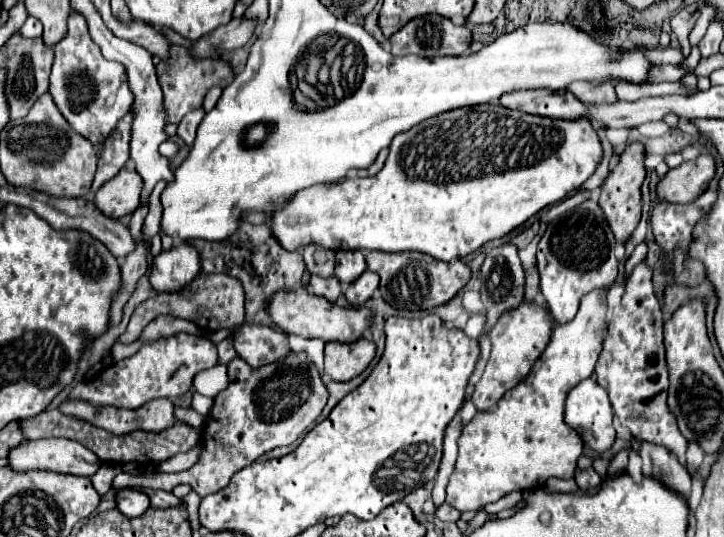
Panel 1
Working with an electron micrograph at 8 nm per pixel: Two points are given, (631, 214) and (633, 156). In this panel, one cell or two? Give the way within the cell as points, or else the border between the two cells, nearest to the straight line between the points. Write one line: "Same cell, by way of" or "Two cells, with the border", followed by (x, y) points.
Same cell, by way of (631, 215), (622, 213)

